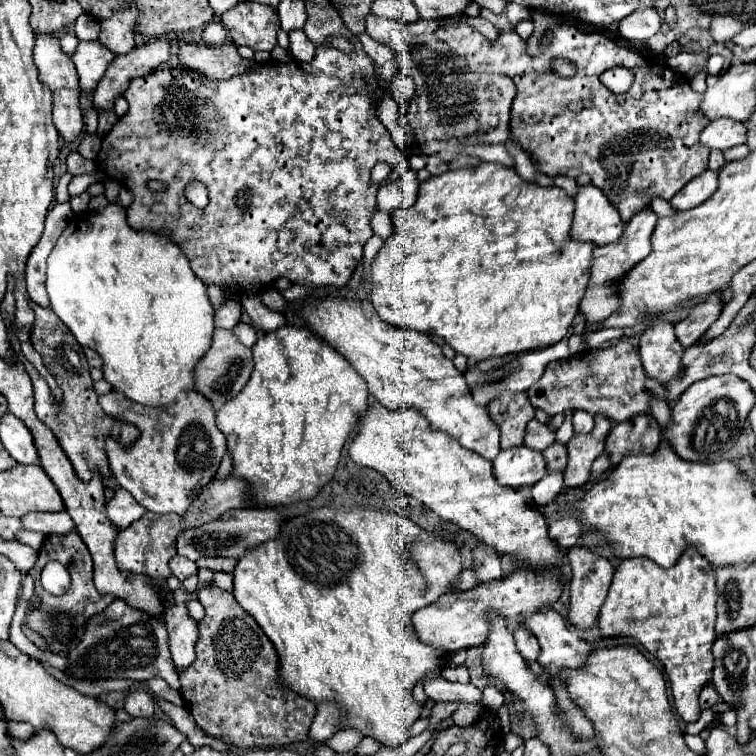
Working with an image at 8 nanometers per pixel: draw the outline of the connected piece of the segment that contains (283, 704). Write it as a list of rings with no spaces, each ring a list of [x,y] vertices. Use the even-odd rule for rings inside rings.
[[[206,585],[202,589],[198,589],[198,601],[202,603],[206,615],[204,619],[198,623],[198,629],[200,629],[200,637],[196,641],[196,659],[194,663],[188,667],[188,669],[182,669],[178,671],[180,675],[180,683],[182,683],[182,699],[184,699],[184,707],[192,713],[194,721],[198,723],[200,729],[204,729],[208,735],[216,737],[216,739],[222,739],[222,737],[228,737],[226,741],[232,743],[232,745],[238,745],[242,749],[256,749],[256,747],[284,747],[284,745],[290,745],[290,743],[296,743],[296,741],[304,741],[308,737],[308,731],[310,731],[310,725],[312,725],[312,719],[316,715],[316,703],[310,701],[310,699],[304,699],[302,695],[298,695],[296,691],[288,689],[282,679],[280,679],[280,657],[272,645],[272,641],[266,637],[266,633],[260,629],[260,625],[254,621],[254,617],[250,617],[234,599],[234,595],[230,591],[224,591],[224,589],[218,589],[216,585]]]

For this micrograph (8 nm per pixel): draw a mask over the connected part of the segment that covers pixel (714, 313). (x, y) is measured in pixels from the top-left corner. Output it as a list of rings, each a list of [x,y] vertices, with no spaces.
[[[714,291],[712,295],[708,295],[706,301],[698,303],[684,321],[676,323],[676,337],[682,347],[696,343],[706,333],[706,329],[718,319],[722,305],[722,291]]]

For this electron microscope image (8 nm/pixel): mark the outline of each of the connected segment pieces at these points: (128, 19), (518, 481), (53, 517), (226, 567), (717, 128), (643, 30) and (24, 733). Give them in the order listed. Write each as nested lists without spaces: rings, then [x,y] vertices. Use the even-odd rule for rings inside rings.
[[[122,5],[112,13],[110,19],[100,23],[100,43],[104,43],[114,53],[128,53],[134,47],[138,19],[142,17],[140,9],[134,5]]]
[[[526,445],[500,451],[492,463],[498,483],[506,487],[534,485],[548,473],[544,455]]]
[[[66,511],[60,513],[30,513],[26,517],[22,517],[24,529],[30,531],[40,531],[44,535],[66,535],[70,533],[74,527],[74,521],[70,519],[70,515]]]
[[[210,557],[210,559],[198,559],[196,561],[198,567],[206,567],[212,571],[226,571],[232,573],[236,567],[236,559],[228,559],[228,557]]]
[[[716,119],[704,127],[700,135],[700,143],[708,149],[726,151],[734,145],[746,143],[746,127],[732,119]]]
[[[640,7],[620,23],[620,35],[630,41],[650,39],[662,25],[660,13],[654,7]]]
[[[6,721],[8,725],[8,735],[10,737],[18,737],[18,739],[26,739],[34,733],[34,727],[30,727],[30,723],[14,723],[14,721]]]

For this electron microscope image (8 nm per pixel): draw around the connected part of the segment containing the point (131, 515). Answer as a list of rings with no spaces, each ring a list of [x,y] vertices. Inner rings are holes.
[[[120,487],[116,489],[114,497],[106,503],[106,513],[118,529],[126,529],[130,523],[140,519],[146,513],[146,509],[126,489]]]

